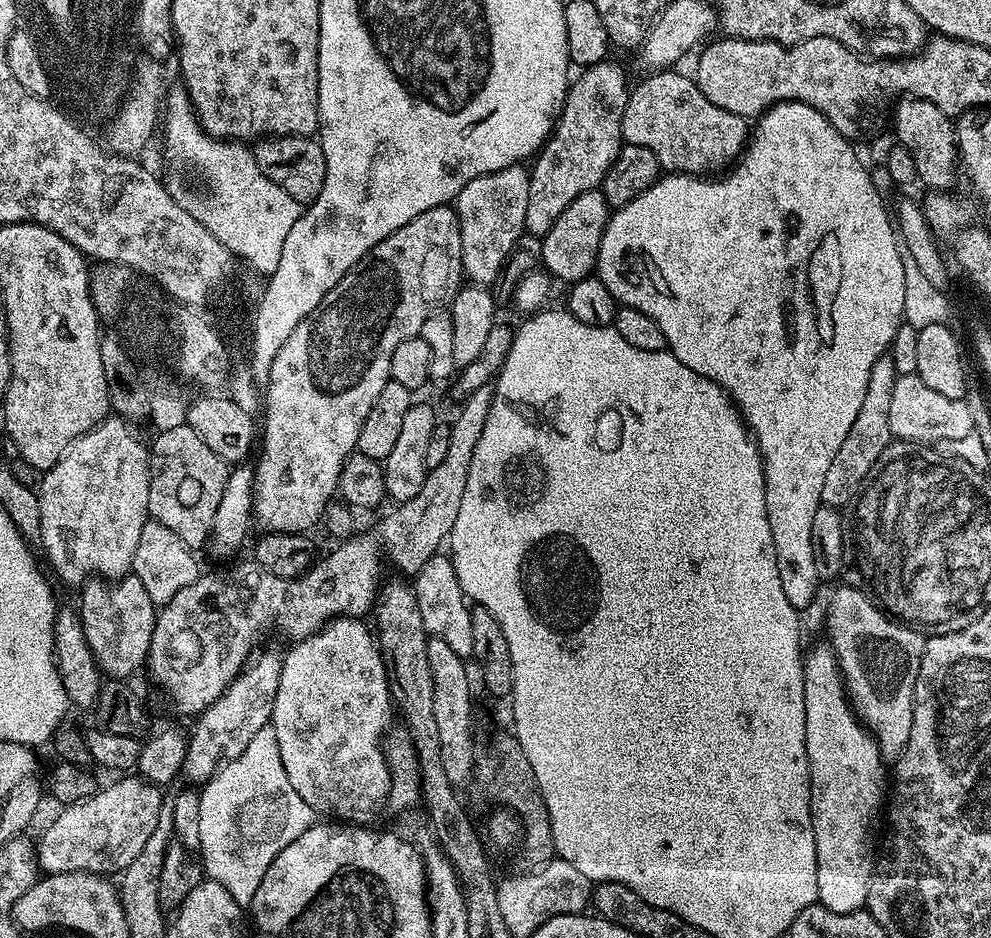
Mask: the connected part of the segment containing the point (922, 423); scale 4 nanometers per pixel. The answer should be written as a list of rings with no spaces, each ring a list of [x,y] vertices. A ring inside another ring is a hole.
[[[918,375],[897,376],[894,395],[890,397],[890,430],[896,440],[925,446],[939,445],[941,440],[966,438],[974,430],[974,418],[970,418],[967,399],[955,400],[930,390]]]

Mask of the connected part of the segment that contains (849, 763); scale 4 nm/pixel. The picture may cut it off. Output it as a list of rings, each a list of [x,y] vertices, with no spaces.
[[[827,643],[820,644],[817,648],[807,649],[804,656],[804,701],[806,702],[806,758],[808,759],[808,773],[810,774],[810,814],[812,815],[812,829],[814,830],[814,854],[818,866],[818,894],[816,899],[822,906],[834,910],[838,914],[847,912],[859,912],[868,903],[868,891],[870,890],[870,878],[872,870],[876,867],[878,859],[878,832],[876,827],[881,827],[882,813],[886,808],[886,793],[890,788],[889,777],[884,777],[886,761],[880,755],[880,747],[868,729],[856,718],[852,711],[852,705],[848,703],[848,693],[844,690],[844,676],[840,673],[840,667],[836,661],[836,655],[832,653]]]

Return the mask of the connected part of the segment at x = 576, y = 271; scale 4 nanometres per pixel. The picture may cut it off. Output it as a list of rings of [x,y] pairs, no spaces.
[[[601,192],[578,194],[562,214],[550,226],[550,230],[541,239],[541,258],[543,271],[557,281],[564,280],[565,285],[578,282],[582,278],[593,275],[596,271],[598,246],[602,246],[602,234],[608,225],[610,209]]]

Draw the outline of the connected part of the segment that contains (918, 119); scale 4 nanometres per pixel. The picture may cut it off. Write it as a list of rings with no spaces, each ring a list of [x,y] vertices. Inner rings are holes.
[[[904,98],[899,101],[892,116],[896,131],[895,143],[910,152],[917,167],[917,181],[928,190],[948,190],[958,180],[958,153],[956,151],[956,125],[953,117],[946,115],[934,102]]]

